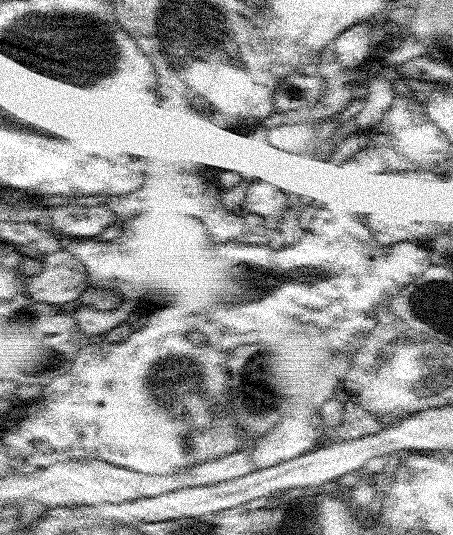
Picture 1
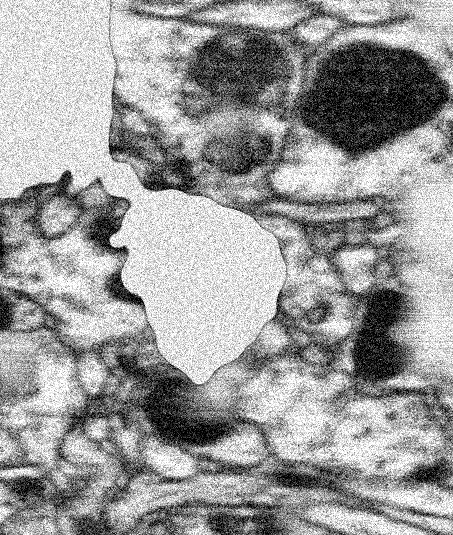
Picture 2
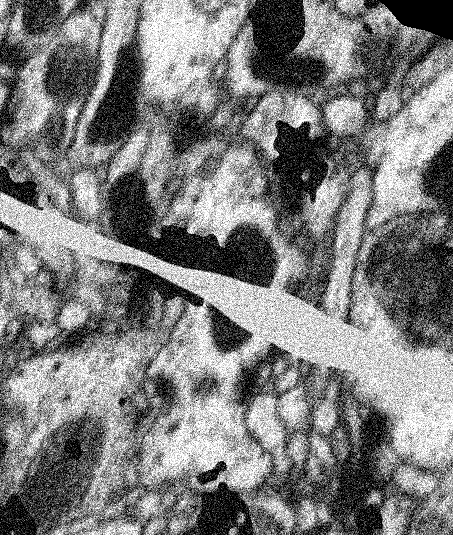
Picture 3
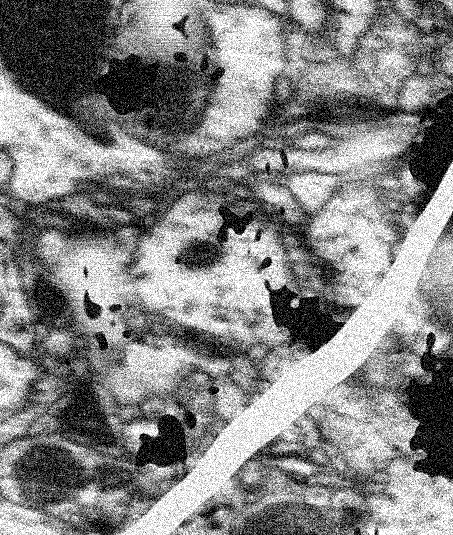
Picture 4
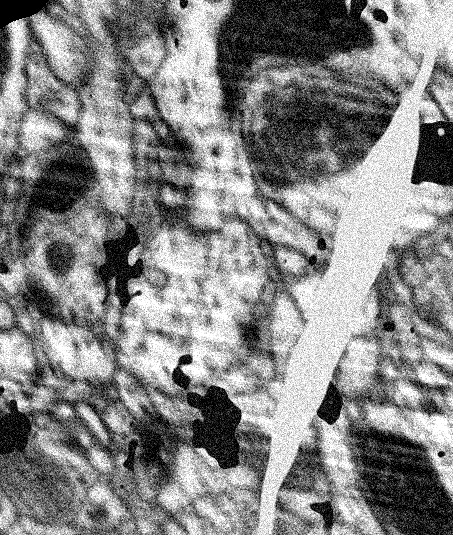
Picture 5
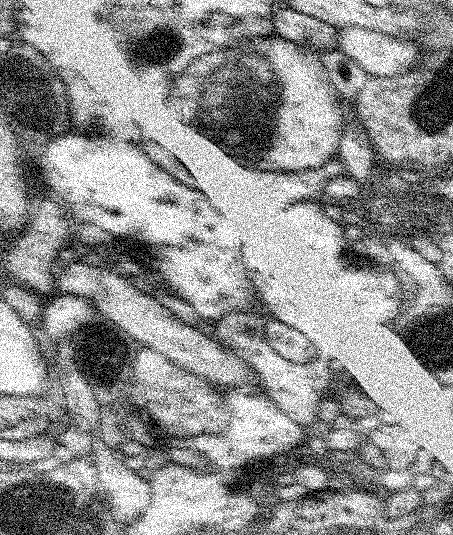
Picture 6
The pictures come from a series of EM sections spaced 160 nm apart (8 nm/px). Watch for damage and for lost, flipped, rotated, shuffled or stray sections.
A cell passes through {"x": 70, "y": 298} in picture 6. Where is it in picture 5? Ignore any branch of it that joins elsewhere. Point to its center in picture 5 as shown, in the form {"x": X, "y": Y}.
{"x": 40, "y": 131}

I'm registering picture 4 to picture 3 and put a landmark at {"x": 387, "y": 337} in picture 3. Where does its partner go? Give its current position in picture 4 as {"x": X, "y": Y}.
{"x": 224, "y": 99}

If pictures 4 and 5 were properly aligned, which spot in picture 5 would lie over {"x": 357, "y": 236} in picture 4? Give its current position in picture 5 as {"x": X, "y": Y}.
{"x": 346, "y": 386}

